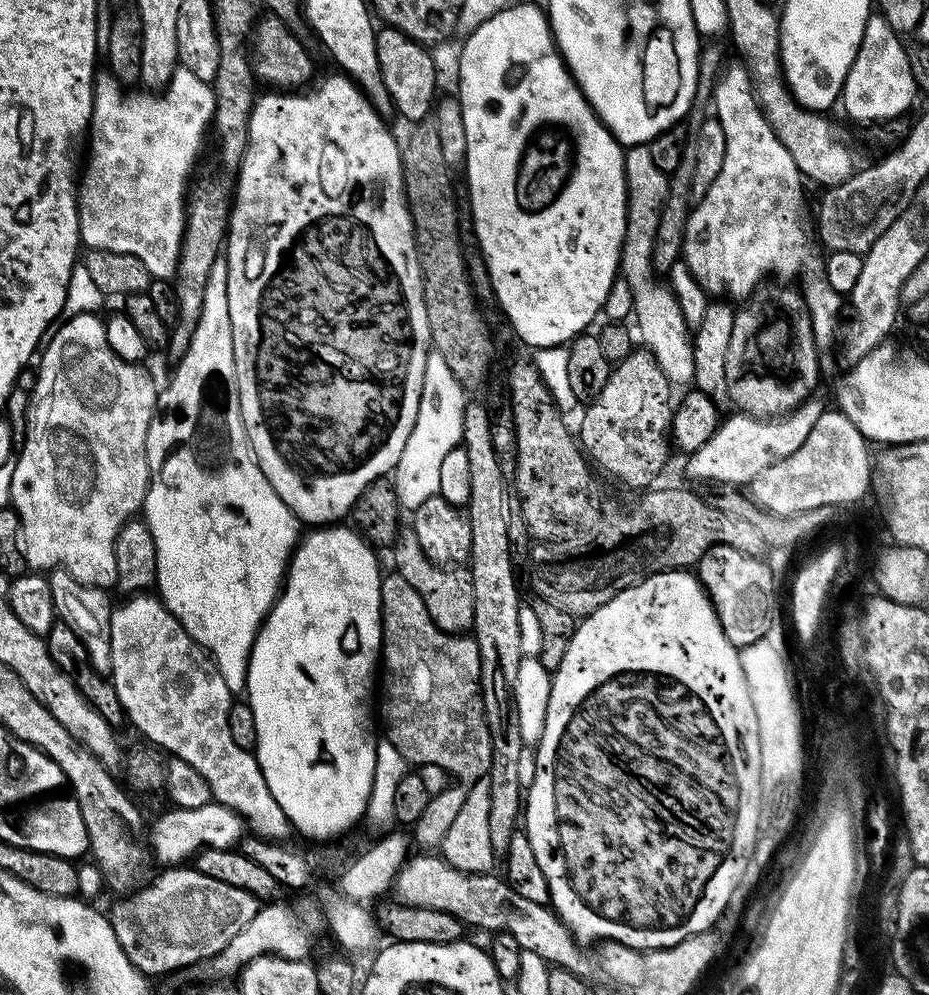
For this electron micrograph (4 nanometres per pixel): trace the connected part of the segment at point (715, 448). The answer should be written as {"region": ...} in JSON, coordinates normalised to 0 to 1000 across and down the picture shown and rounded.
{"region":[[[871,400],[851,414],[832,421],[814,421],[804,416],[788,418],[778,423],[764,441],[752,452],[740,459],[741,474],[746,483],[766,483],[795,488],[808,487],[816,476],[846,460],[868,443],[876,426],[889,412],[878,400]]]}

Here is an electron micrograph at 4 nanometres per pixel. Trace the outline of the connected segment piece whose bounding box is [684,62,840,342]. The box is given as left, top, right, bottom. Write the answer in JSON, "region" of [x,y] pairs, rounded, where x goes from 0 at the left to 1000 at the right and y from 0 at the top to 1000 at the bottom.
{"region":[[[791,63],[785,67],[783,65],[776,71],[771,87],[767,88],[766,109],[770,120],[780,134],[781,158],[777,163],[777,172],[773,174],[773,179],[769,179],[764,191],[760,191],[756,201],[750,201],[744,206],[741,214],[736,232],[741,269],[759,294],[767,293],[765,296],[771,299],[789,297],[784,299],[789,303],[795,302],[794,304],[805,302],[809,293],[826,282],[822,280],[830,273],[835,277],[865,276],[863,296],[875,324],[875,336],[883,344],[896,342],[900,338],[900,325],[904,322],[904,306],[900,302],[891,302],[893,290],[888,270],[885,268],[885,257],[878,254],[879,242],[871,226],[870,229],[865,226],[865,217],[861,214],[865,209],[861,172],[855,166],[855,161],[847,154],[845,147],[839,143],[833,131],[829,129],[829,125],[825,123],[814,96],[809,93],[809,80],[806,78],[804,67],[800,63]]]}

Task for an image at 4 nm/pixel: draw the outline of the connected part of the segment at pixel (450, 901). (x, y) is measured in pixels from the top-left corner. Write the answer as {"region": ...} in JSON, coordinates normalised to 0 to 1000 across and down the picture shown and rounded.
{"region":[[[477,859],[447,860],[426,879],[425,908],[479,916],[497,925],[501,930],[526,933],[530,939],[547,937],[558,947],[560,954],[579,959],[592,971],[608,973],[628,983],[635,982],[636,963],[629,961],[624,954],[628,952],[590,909],[569,907],[567,903],[562,903],[562,898],[547,891],[546,883],[538,881],[537,884],[521,876],[498,876],[497,873],[481,868],[483,865]]]}

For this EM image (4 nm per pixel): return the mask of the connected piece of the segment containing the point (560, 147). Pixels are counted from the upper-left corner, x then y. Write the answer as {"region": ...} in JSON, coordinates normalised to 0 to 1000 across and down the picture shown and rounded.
{"region":[[[553,2],[545,10],[540,10],[536,14],[532,14],[532,18],[527,18],[523,22],[519,22],[519,26],[515,26],[515,30],[503,33],[499,44],[499,49],[495,52],[495,92],[493,91],[493,99],[497,107],[497,119],[502,119],[502,151],[504,159],[502,162],[502,174],[504,173],[504,197],[508,200],[508,221],[512,224],[512,241],[517,244],[517,249],[521,252],[521,261],[525,264],[525,277],[530,280],[530,289],[534,292],[534,302],[538,305],[540,313],[547,317],[547,322],[551,325],[551,330],[569,346],[574,352],[582,350],[601,350],[610,347],[612,344],[620,341],[630,333],[629,330],[636,324],[640,318],[647,317],[650,305],[652,304],[652,295],[657,295],[657,287],[665,280],[665,270],[667,268],[667,252],[670,251],[670,243],[674,235],[674,219],[676,218],[676,192],[674,191],[674,175],[672,174],[672,154],[666,141],[660,137],[659,133],[652,126],[646,122],[640,111],[635,107],[635,103],[626,94],[626,90],[620,85],[620,80],[611,71],[611,65],[608,64],[606,56],[603,55],[602,48],[598,47],[598,41],[594,38],[594,30],[590,22],[590,18],[584,7],[576,8],[573,4],[560,4]]]}

